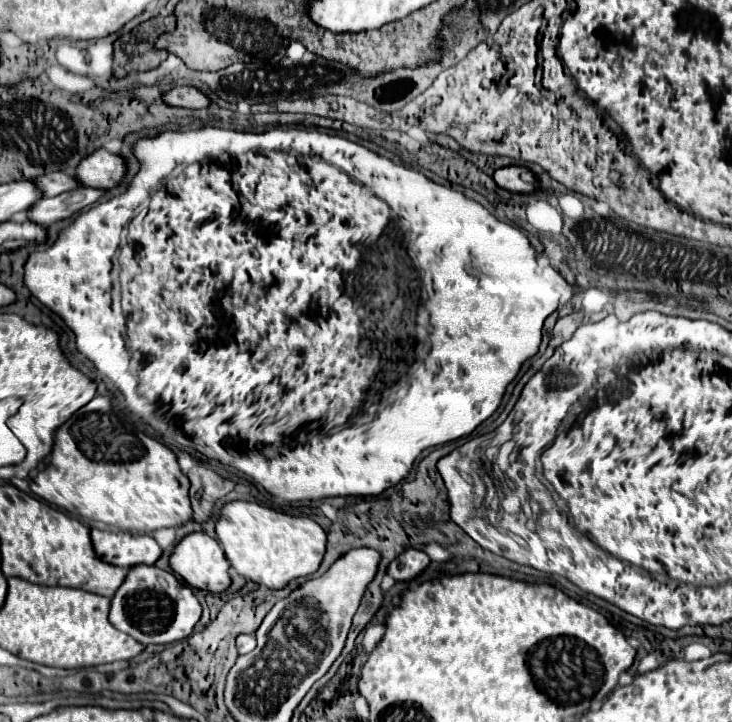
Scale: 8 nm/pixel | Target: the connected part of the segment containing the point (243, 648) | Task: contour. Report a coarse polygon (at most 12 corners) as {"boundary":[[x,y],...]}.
{"boundary":[[239,635],[239,655],[251,653],[255,649],[253,635]]}

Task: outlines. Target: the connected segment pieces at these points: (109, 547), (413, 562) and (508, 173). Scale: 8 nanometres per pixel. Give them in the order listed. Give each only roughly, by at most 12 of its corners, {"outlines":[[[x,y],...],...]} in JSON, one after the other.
{"outlines":[[[91,529],[97,555],[117,567],[155,565],[163,555],[149,535]],[[407,549],[389,565],[395,581],[413,581],[429,567],[427,553]],[[521,165],[493,173],[499,187],[511,193],[537,193],[539,181]]]}

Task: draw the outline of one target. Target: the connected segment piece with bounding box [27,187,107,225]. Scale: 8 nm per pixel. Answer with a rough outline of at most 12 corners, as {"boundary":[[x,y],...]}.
{"boundary":[[67,191],[43,197],[27,219],[39,225],[65,221],[97,203],[107,191]]}

